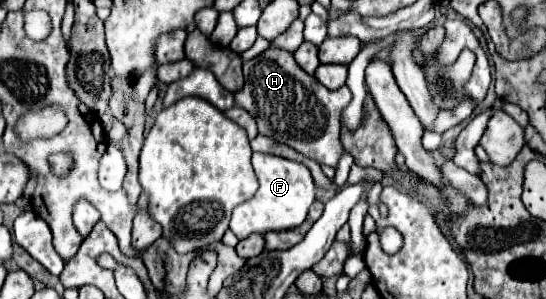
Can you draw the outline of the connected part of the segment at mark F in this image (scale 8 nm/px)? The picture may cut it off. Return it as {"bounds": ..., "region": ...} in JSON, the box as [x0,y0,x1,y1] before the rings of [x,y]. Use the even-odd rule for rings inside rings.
{"bounds":[229,154,315,240],"region":[[[253,154],[251,162],[259,178],[259,190],[251,200],[239,204],[233,210],[233,218],[229,226],[233,234],[239,240],[243,240],[251,234],[265,234],[271,230],[291,230],[301,226],[307,218],[311,204],[315,202],[315,184],[309,168],[299,162],[285,160],[271,154]]]}

